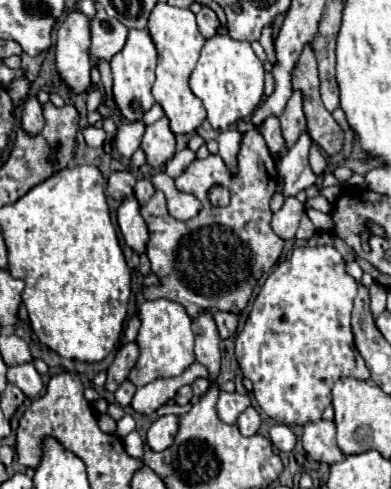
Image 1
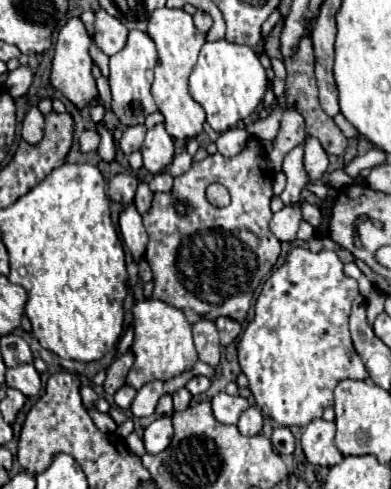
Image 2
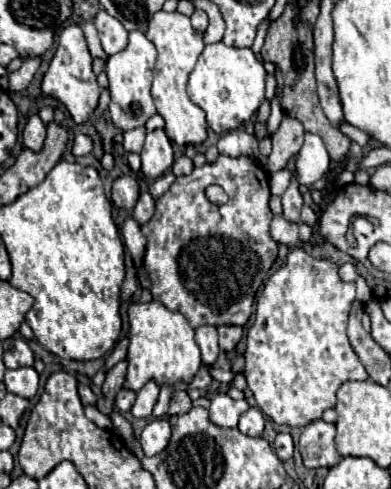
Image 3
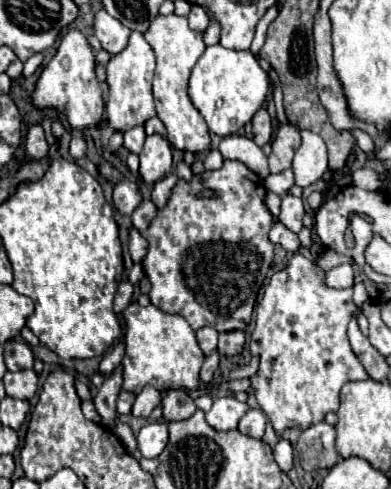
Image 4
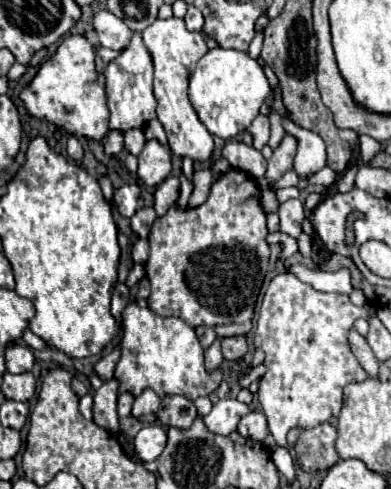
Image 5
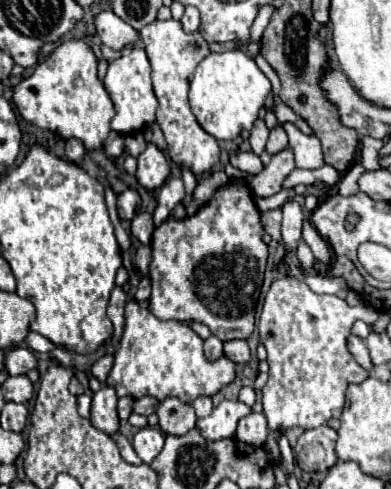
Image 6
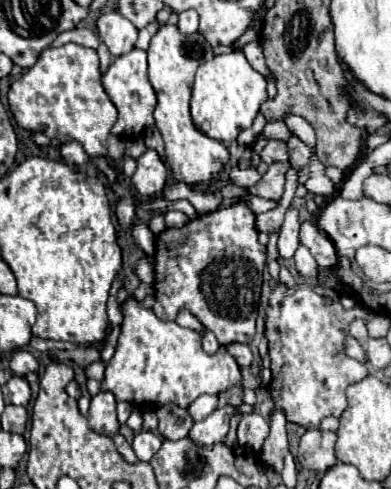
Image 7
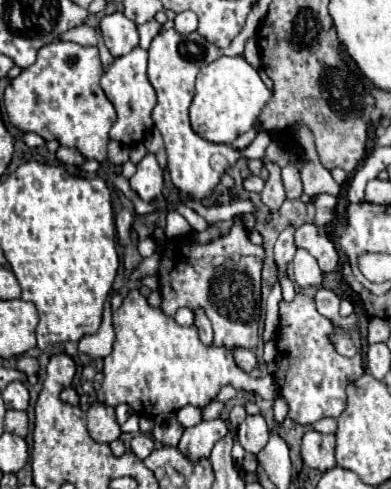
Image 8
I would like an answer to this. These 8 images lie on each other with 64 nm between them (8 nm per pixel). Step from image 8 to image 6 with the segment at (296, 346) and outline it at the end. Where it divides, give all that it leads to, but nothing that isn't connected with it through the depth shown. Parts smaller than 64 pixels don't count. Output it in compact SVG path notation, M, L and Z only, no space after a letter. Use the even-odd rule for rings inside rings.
M282 276L276 282L272 282L264 302L264 314L260 316L260 342L264 342L268 350L270 364L268 384L262 388L262 404L270 430L288 430L292 426L318 428L330 418L340 418L340 412L344 408L344 392L348 384L362 382L368 378L368 370L364 370L348 352L346 338L350 336L352 324L356 320L370 320L370 314L372 306L368 304L352 308L336 296L312 292L308 284L292 276Z

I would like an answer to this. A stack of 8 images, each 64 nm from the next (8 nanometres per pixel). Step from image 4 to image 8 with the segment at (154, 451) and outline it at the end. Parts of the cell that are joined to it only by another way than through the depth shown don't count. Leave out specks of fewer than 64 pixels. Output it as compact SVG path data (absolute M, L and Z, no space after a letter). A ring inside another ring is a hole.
M138 432L138 434L134 434L134 438L132 438L132 442L130 442L130 448L132 448L132 452L134 452L140 460L144 460L144 458L154 450L154 440L152 440L148 434Z

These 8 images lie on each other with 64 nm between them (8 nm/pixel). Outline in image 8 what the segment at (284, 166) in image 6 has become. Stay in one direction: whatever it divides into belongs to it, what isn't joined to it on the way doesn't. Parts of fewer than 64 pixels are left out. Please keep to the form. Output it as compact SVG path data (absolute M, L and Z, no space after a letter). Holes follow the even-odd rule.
M266 162L264 166L268 168L270 176L268 176L260 196L262 196L262 202L270 208L270 212L278 212L282 202L286 200L286 192L284 192L282 180L280 180L280 166L274 164L274 162Z

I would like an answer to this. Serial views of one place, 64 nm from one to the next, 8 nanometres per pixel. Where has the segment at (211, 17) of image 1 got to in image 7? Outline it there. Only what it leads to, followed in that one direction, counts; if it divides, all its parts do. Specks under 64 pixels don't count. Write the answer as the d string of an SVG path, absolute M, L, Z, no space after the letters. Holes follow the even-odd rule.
M186 10L178 14L178 30L182 34L194 34L198 30L198 14L194 10Z

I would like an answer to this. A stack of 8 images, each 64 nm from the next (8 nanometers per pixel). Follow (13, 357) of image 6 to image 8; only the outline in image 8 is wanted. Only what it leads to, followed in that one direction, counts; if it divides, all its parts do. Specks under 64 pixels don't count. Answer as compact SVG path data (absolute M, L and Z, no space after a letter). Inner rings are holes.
M22 356L22 358L18 358L16 368L18 368L20 372L24 372L24 374L38 374L38 370L40 370L38 360L36 360L36 358L30 358L30 356Z

